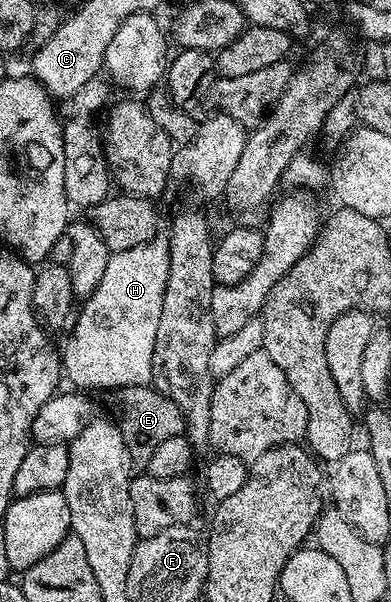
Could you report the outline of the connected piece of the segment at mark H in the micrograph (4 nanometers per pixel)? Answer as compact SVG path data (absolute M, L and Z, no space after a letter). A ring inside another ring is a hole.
M163 235L141 247L111 254L101 283L82 302L83 310L81 305L69 329L71 338L61 349L66 380L71 380L76 390L122 391L127 385L151 385L153 343L157 343L157 322L161 319L170 262L171 246Z

